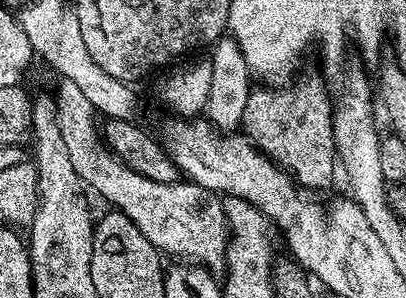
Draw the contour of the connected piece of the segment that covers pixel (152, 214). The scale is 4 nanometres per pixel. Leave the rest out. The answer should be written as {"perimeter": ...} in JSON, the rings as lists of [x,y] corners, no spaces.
{"perimeter":[[[63,81],[60,84],[59,91],[57,90],[57,121],[72,172],[80,180],[83,178],[101,198],[108,199],[112,208],[129,216],[133,225],[137,225],[137,229],[141,229],[141,233],[160,252],[184,255],[187,258],[184,260],[194,261],[212,272],[222,272],[228,237],[223,199],[200,183],[158,183],[122,163],[111,152],[111,148],[101,141],[100,124],[95,124],[97,112],[93,105],[89,105],[85,93],[81,93],[81,89],[72,83]]]}

